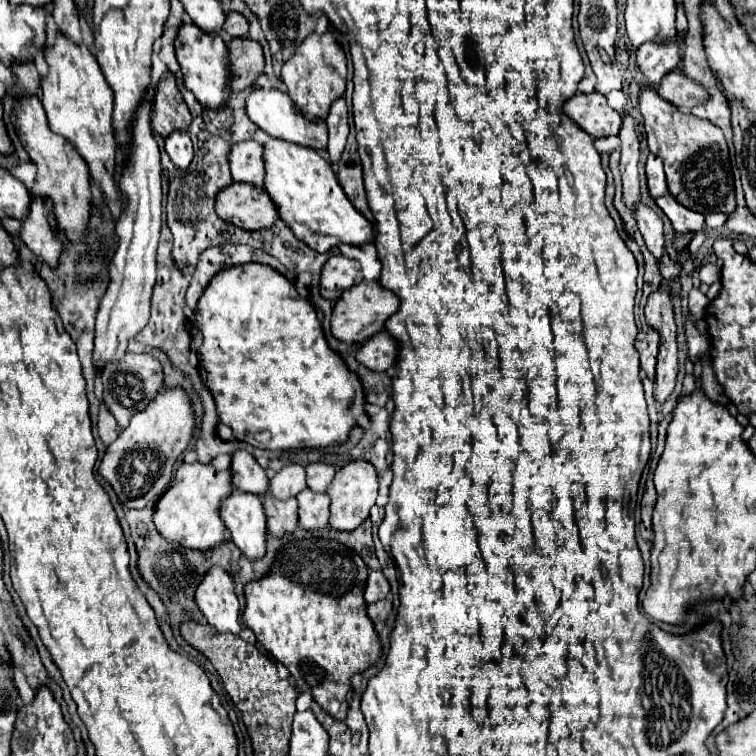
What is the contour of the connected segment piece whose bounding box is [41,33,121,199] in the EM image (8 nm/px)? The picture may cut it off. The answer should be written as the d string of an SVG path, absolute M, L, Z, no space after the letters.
M57 33L55 43L51 47L47 47L47 45L43 47L43 57L49 65L49 71L41 79L41 103L43 103L43 109L47 113L51 131L63 135L65 139L69 139L77 147L77 151L81 153L81 157L89 165L91 177L101 185L101 191L107 195L107 199L121 195L121 191L117 187L119 183L117 183L117 177L115 177L117 141L115 141L113 123L111 123L113 121L113 89L105 81L93 53L83 43L71 43L69 37L63 37L63 33Z

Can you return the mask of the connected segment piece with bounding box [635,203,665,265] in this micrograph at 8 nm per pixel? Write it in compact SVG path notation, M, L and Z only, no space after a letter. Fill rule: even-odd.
M639 203L639 211L635 213L637 219L637 227L645 239L647 249L653 253L653 257L657 259L657 265L661 263L661 257L665 253L665 239L663 239L663 223L657 217L657 213L649 207L645 207L643 203Z

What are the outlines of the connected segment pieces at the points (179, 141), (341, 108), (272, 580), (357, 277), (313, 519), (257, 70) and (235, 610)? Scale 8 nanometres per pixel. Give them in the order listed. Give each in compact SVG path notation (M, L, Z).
M173 131L165 139L165 151L171 157L173 165L179 169L187 169L187 165L193 159L193 145L187 135L187 131Z
M339 99L331 105L329 117L325 119L327 129L329 129L329 143L327 143L327 153L331 163L337 163L341 159L341 153L347 143L349 135L349 125L347 125L347 105L345 99Z
M291 537L279 551L265 577L245 585L243 623L255 633L257 641L281 665L285 665L301 691L309 691L313 699L331 713L337 721L347 715L347 693L351 691L351 677L371 667L379 655L379 639L367 617L367 603L363 599L365 579L369 569L363 559L339 541L331 539L297 539Z
M343 255L329 257L321 269L319 293L329 301L337 301L341 293L363 281L363 273L359 261L353 261Z
M309 487L297 497L299 503L299 525L303 529L323 529L329 525L329 503L325 493L315 493Z
M231 39L227 43L229 51L229 89L243 91L255 83L263 73L265 59L261 45L251 39Z
M221 567L207 571L195 591L195 603L207 617L209 625L219 633L237 635L241 631L239 601L233 591L233 581Z

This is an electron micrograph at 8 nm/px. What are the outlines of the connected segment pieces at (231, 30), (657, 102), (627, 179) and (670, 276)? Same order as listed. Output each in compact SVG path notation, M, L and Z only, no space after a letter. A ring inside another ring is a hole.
M227 13L227 19L223 23L223 31L229 35L229 37L245 37L247 31L249 31L249 25L247 25L247 19L239 13Z
M643 89L639 105L649 151L659 155L665 163L669 193L687 209L703 215L713 211L731 213L735 209L735 185L723 131L707 119L679 113L675 105L663 101L655 89Z
M623 117L623 127L619 131L621 137L621 181L623 181L623 203L627 209L635 213L639 203L639 175L637 175L637 163L639 163L639 139L635 133L635 121L633 117Z
M663 257L663 259L665 259L665 265L663 265L663 269L661 269L663 279L665 279L665 281L675 281L675 279L679 277L679 273L681 273L681 267L679 267L677 263L673 263L669 257Z

